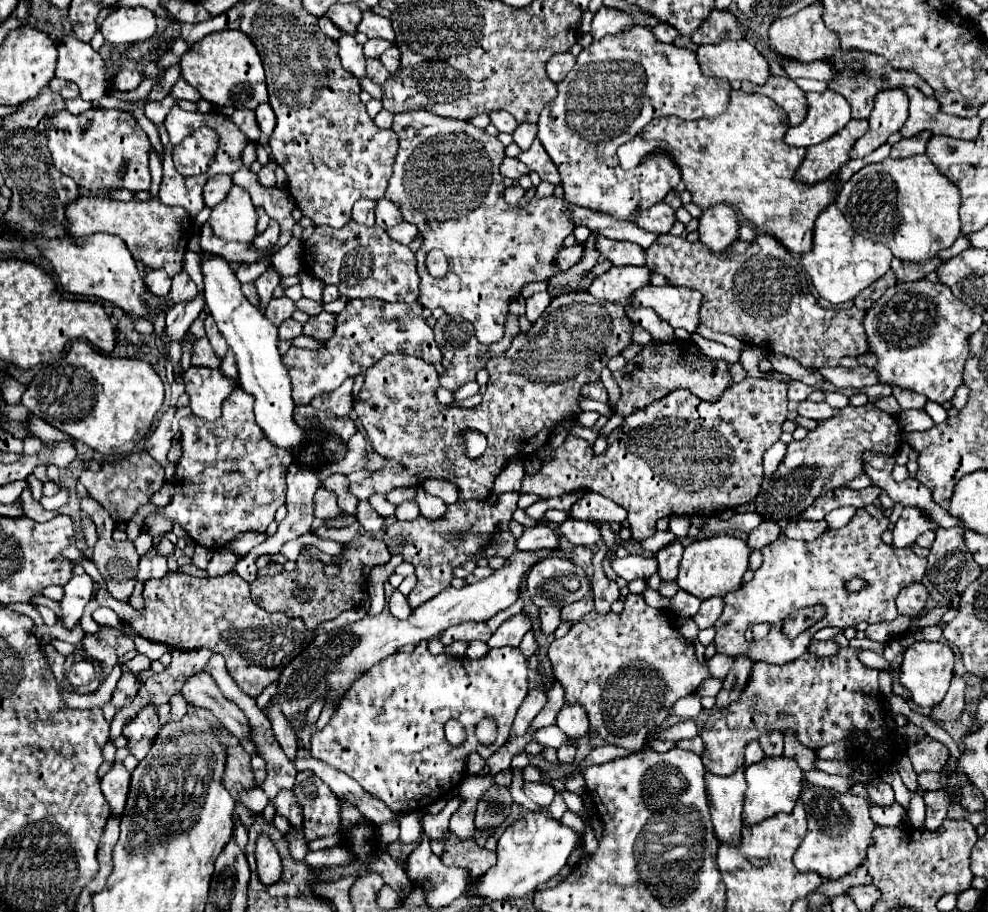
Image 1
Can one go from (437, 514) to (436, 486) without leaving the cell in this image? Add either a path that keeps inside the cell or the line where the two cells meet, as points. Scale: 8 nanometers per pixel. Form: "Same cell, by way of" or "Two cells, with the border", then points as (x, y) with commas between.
Two cells, with the border (419, 484), (425, 489), (425, 492), (427, 494), (432, 494), (433, 496), (441, 498), (441, 500), (444, 500), (448, 505)

